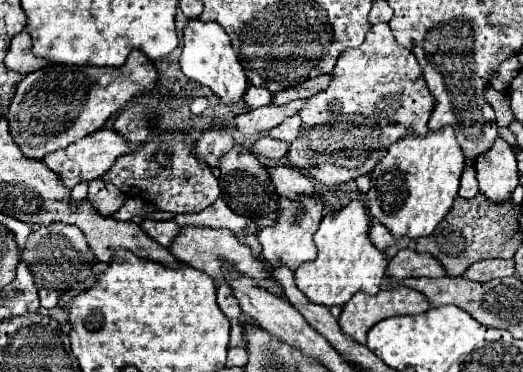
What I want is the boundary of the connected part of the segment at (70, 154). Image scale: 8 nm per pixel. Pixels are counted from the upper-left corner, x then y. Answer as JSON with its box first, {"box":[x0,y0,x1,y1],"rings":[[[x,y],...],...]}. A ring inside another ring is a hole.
{"box":[43,128,133,188],"rings":[[[103,128],[103,130],[97,130],[97,132],[77,140],[75,144],[71,144],[65,150],[57,150],[57,152],[53,152],[49,156],[43,156],[43,164],[47,164],[47,168],[51,168],[55,174],[59,174],[65,186],[73,188],[79,182],[95,180],[95,178],[103,176],[113,166],[117,156],[127,154],[131,150],[133,150],[133,144],[129,144],[123,136],[119,136],[115,130],[105,130]]]}

